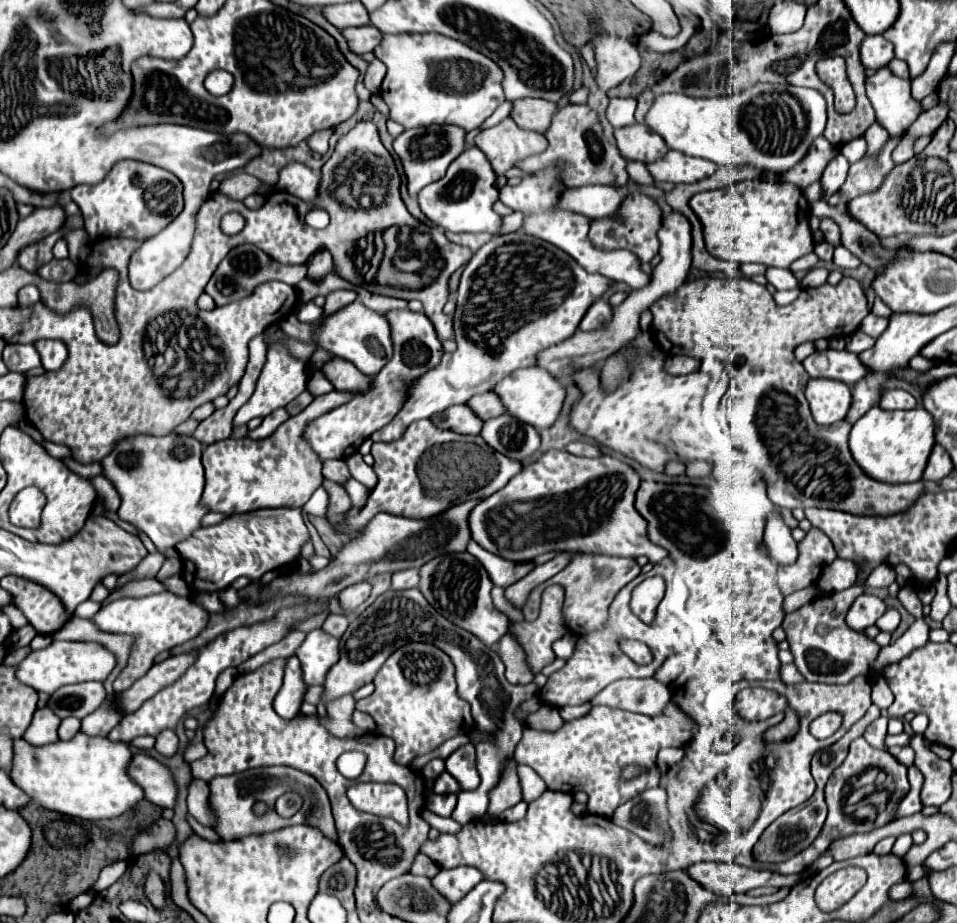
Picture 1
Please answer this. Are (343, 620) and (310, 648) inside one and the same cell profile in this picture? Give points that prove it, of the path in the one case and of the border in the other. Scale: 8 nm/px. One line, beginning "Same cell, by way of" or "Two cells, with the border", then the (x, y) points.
Two cells, with the border (322, 628), (327, 633), (329, 633), (329, 635), (333, 635), (333, 637), (336, 637), (340, 640)

